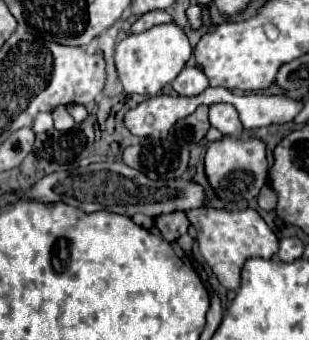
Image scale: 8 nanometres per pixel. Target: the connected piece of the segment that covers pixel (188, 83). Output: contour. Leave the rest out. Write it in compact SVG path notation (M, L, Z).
M184 67L180 75L172 81L172 87L178 95L192 97L192 95L202 93L208 87L208 77L198 67Z

